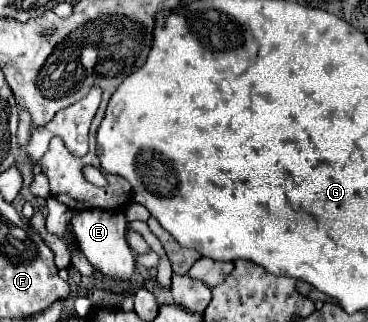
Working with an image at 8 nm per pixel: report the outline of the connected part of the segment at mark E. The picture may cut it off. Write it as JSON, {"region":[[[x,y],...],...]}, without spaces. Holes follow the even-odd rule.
{"region":[[[76,210],[72,216],[72,230],[78,242],[78,248],[84,252],[84,256],[90,260],[90,264],[104,274],[104,278],[128,284],[134,276],[136,262],[134,262],[134,252],[130,250],[126,242],[126,218],[124,212],[108,212],[108,210]],[[120,270],[120,272],[116,272]],[[122,278],[122,280],[118,280]]]}

